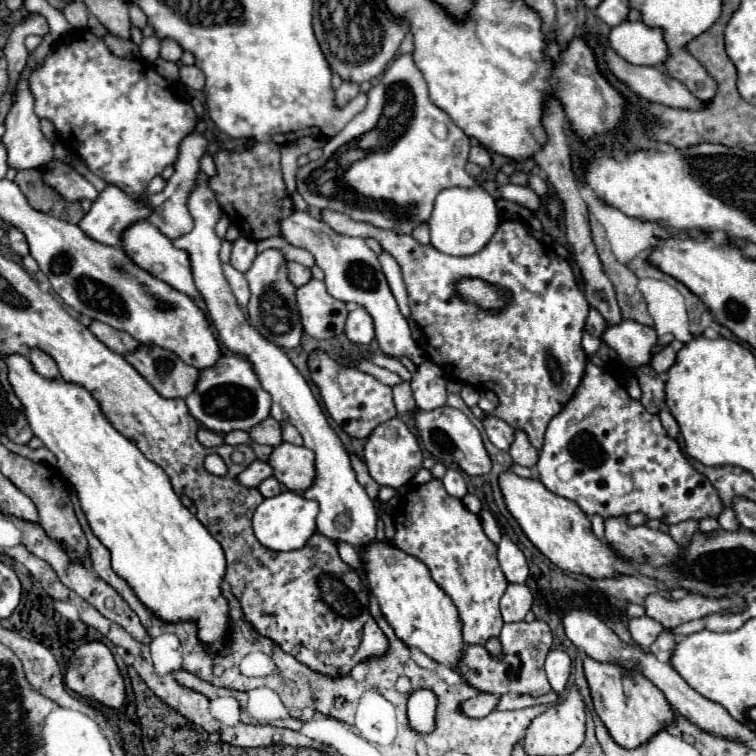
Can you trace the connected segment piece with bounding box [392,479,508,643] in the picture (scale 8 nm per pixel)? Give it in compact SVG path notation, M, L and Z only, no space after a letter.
M432 479L424 485L412 487L404 497L410 497L410 499L400 499L398 507L392 511L392 521L396 527L396 535L394 535L392 543L396 547L400 547L402 551L414 555L416 559L424 561L432 573L432 579L454 601L454 605L458 609L458 617L462 621L464 643L484 643L484 641L488 641L488 637L498 637L500 629L504 625L498 603L508 587L508 579L504 577L504 573L498 565L498 559L496 559L498 547L486 537L480 517L474 515L472 511L468 511L464 507L462 499L448 497L440 479Z

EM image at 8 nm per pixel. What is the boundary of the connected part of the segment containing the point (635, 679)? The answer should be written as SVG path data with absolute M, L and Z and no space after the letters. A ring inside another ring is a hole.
M584 657L584 675L590 687L594 709L618 745L624 745L626 749L644 745L654 733L674 721L672 707L664 693L638 669L626 669L620 663L600 663L592 657Z

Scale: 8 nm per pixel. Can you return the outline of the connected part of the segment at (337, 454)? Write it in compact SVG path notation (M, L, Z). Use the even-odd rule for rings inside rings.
M204 171L198 173L196 187L188 195L188 211L192 215L194 227L190 233L184 233L178 239L174 239L174 247L186 249L190 253L196 287L204 297L208 297L206 299L208 311L220 333L220 341L224 343L226 349L236 351L248 361L252 361L262 381L262 387L272 395L272 417L276 421L292 423L304 437L304 445L316 453L316 481L302 495L306 499L316 499L320 505L320 513L316 517L318 531L332 541L342 539L354 547L362 547L374 541L376 521L378 521L374 503L366 495L364 487L358 483L356 473L350 467L348 453L342 441L338 439L338 435L334 433L334 429L328 425L328 419L322 413L310 385L306 383L306 379L300 375L300 371L292 365L292 361L286 357L286 353L280 347L264 339L252 325L248 325L244 313L238 309L236 297L232 297L232 289L222 275L222 265L218 257L222 239L214 231L218 219L222 217L222 209L220 209L220 203L216 201L216 193L208 189L208 175Z

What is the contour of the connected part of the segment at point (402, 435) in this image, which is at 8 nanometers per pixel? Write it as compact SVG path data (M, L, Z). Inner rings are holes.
M398 417L378 425L370 437L368 443L364 447L364 461L370 469L372 479L378 485L388 485L388 487L402 487L406 485L422 467L422 449L420 443L416 439L416 435L406 427L406 423L402 423Z

